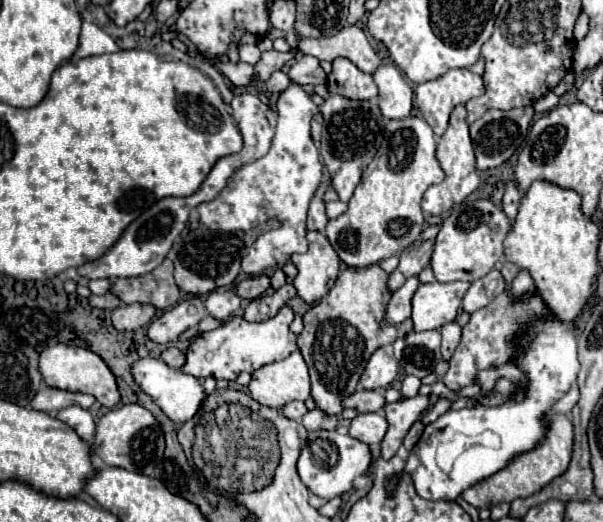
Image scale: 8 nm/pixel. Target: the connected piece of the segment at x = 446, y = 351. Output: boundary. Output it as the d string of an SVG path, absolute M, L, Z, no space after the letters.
M453 321L451 325L445 325L441 329L441 335L443 335L443 343L441 343L441 355L445 361L449 361L453 357L453 351L455 347L459 345L461 341L461 327Z

